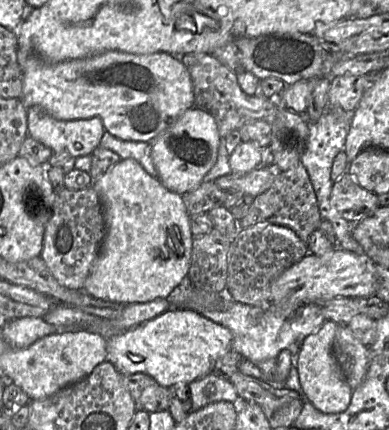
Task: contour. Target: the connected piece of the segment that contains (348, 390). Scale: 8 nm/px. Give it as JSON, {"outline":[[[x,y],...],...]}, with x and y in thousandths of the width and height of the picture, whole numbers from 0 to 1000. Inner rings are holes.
{"outline":[[[838,744],[812,772],[781,788],[763,833],[763,865],[781,919],[815,953],[838,963],[884,958],[907,916],[907,905],[892,891],[856,823],[869,758],[869,751]]]}

